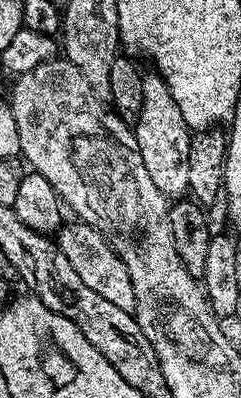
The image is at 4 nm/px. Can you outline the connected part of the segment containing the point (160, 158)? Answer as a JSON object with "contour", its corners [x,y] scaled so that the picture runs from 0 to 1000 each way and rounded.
{"contour":[[[643,176],[602,178],[589,188],[589,286],[573,286],[556,314],[564,374],[589,387],[589,417],[622,435],[639,467],[701,508],[768,500],[784,490],[788,467],[788,357],[801,334],[780,319],[772,296],[755,296],[755,276],[739,276],[739,256],[722,256],[722,236],[705,236],[705,216]]]}

